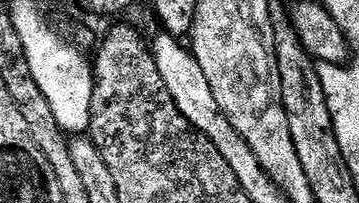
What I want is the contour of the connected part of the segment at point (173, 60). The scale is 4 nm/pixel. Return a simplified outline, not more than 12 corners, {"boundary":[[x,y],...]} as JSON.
{"boundary":[[165,30],[156,70],[180,114],[229,168],[254,172],[255,151],[231,126],[191,49]]}

